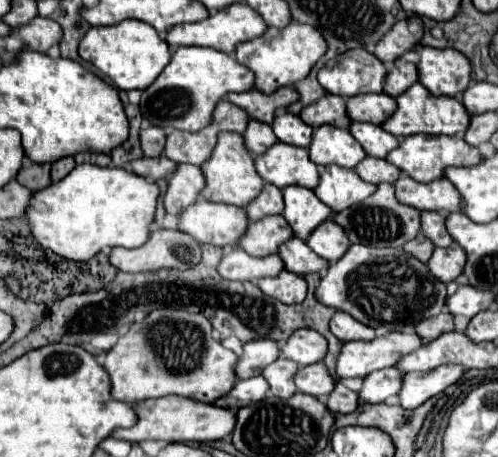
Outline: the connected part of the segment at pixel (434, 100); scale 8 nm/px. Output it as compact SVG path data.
M421 83L409 87L403 95L397 97L397 111L381 125L385 131L397 137L409 135L465 135L471 115L465 111L465 105L455 97L435 97Z

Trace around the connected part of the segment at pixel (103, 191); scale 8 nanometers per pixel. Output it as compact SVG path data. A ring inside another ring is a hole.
M77 165L65 179L53 183L45 191L37 191L27 209L27 221L33 237L47 249L71 261L89 261L103 247L127 247L135 249L147 243L149 225L155 219L155 205L159 199L159 185L147 181L135 173L125 171L123 167L97 167L97 165Z

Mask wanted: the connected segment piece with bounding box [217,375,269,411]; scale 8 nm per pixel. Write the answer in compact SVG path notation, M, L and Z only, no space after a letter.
M261 375L253 377L253 379L237 381L235 387L231 389L231 393L217 399L217 405L237 411L241 407L247 407L247 405L253 405L253 403L261 401L267 395L267 391L269 391L269 383Z

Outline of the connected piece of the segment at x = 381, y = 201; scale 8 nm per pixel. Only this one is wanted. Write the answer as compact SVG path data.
M381 183L369 199L337 213L333 221L345 229L351 243L365 243L371 247L403 247L409 239L415 239L421 233L421 211L399 203L395 189L389 183Z

